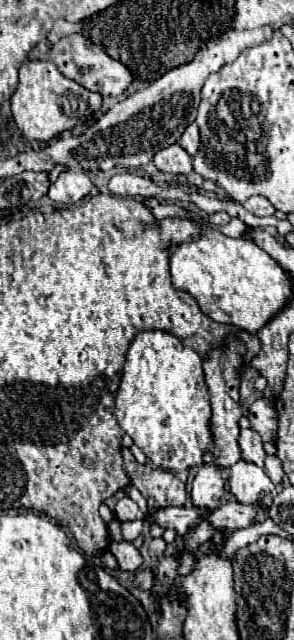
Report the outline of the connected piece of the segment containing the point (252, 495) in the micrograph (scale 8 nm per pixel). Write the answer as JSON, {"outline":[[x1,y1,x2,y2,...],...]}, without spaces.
{"outline":[[241,459,231,467,229,491,235,495,239,503,253,505,253,503,259,503,265,495,273,495,275,485,271,483,271,479,261,467]]}

